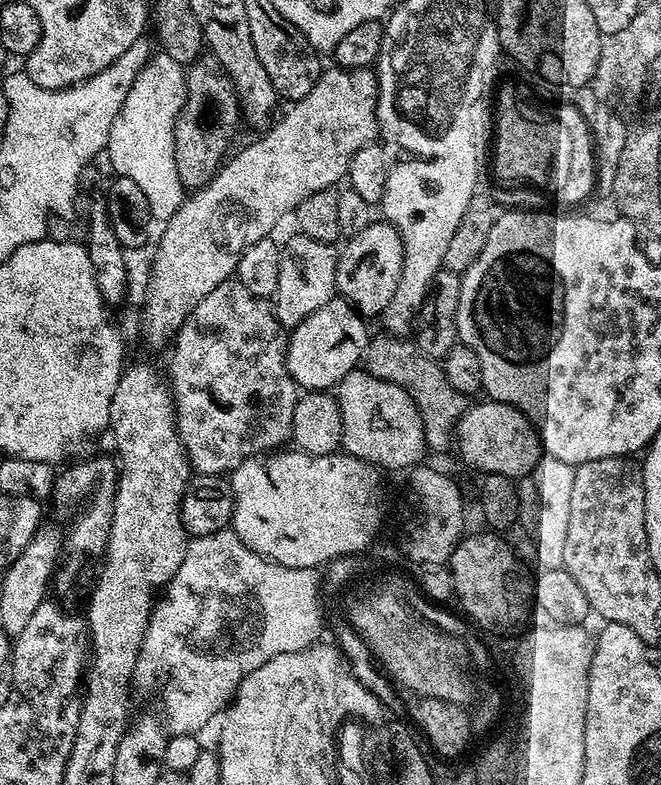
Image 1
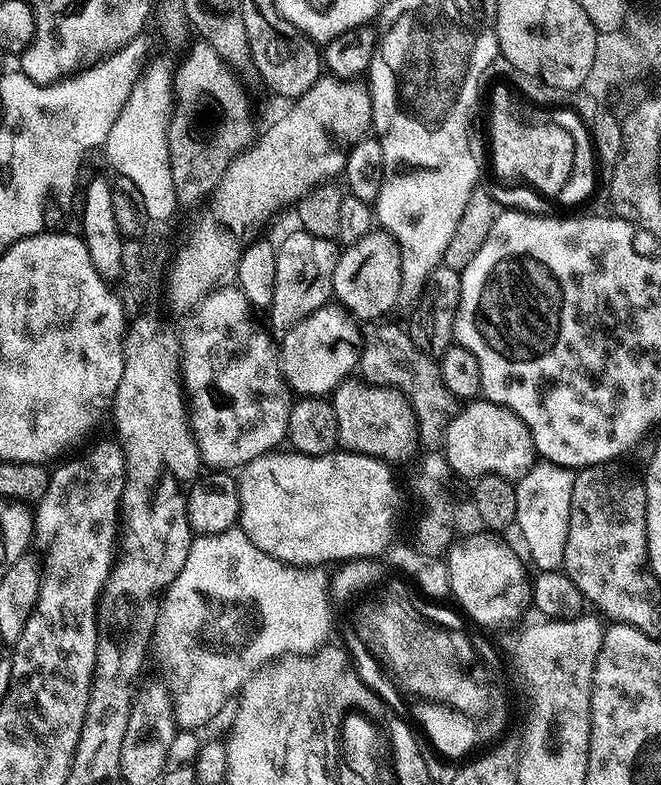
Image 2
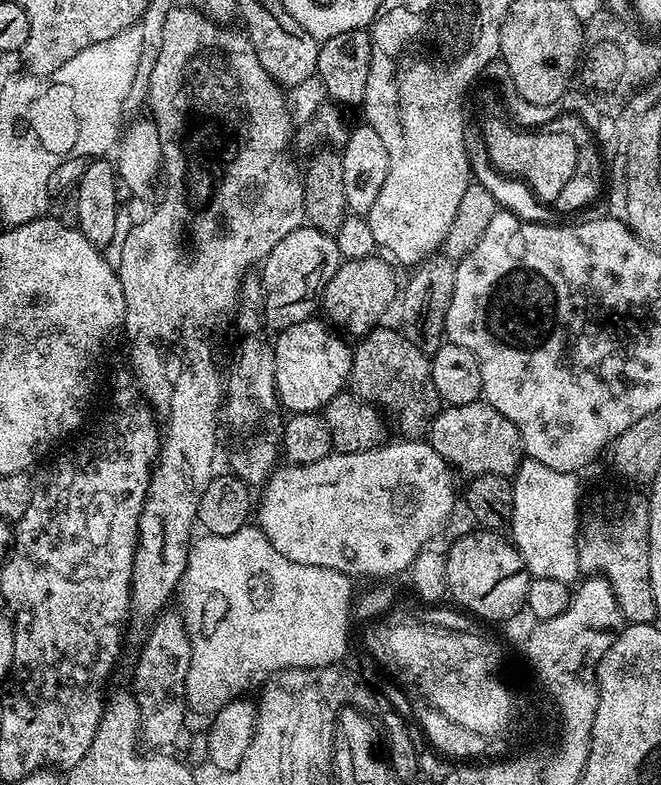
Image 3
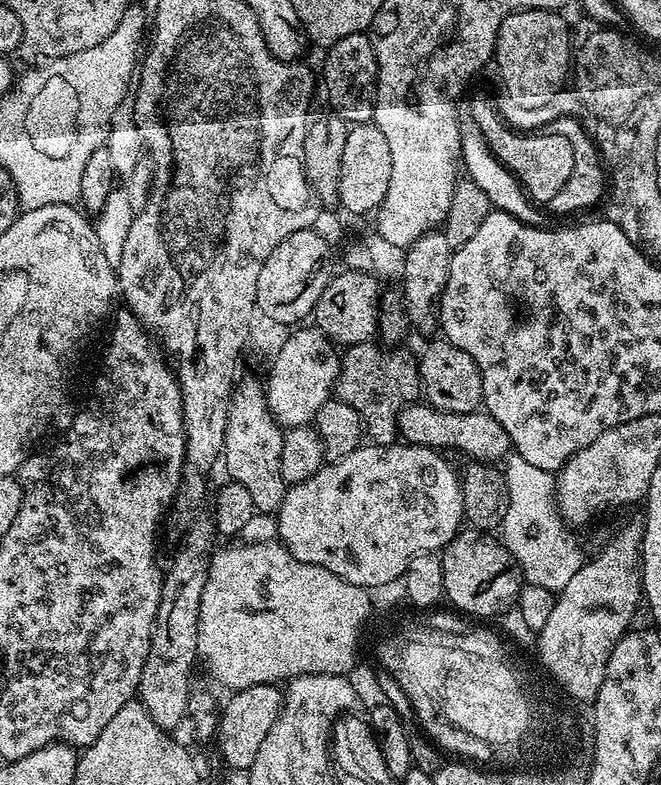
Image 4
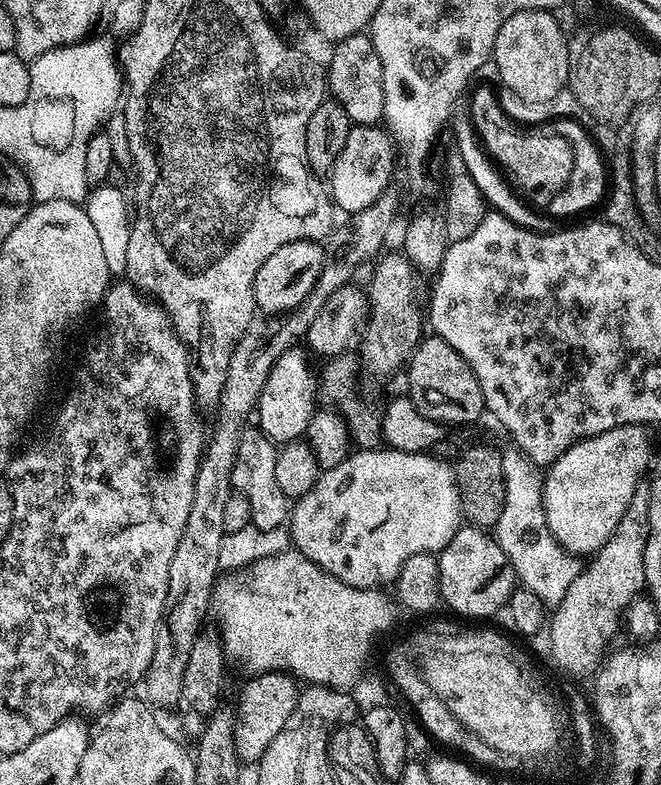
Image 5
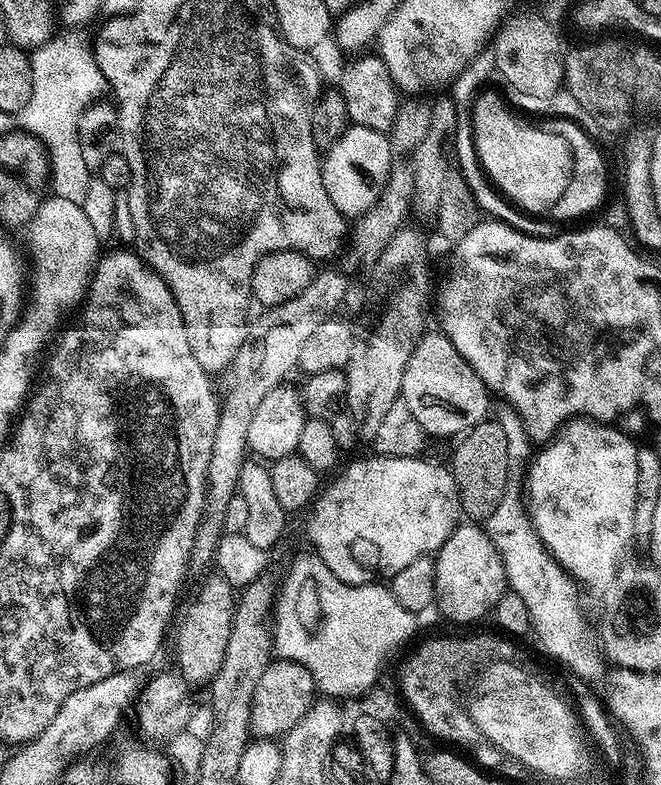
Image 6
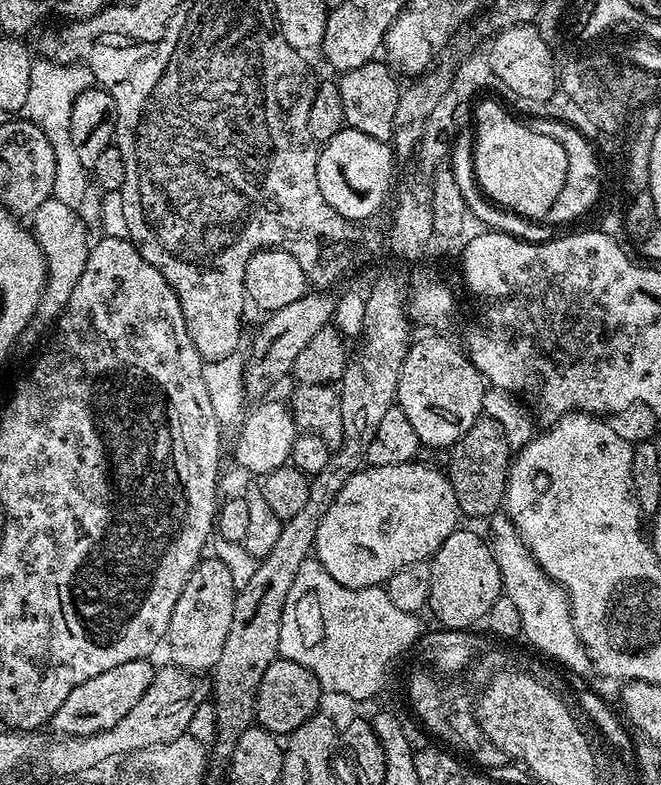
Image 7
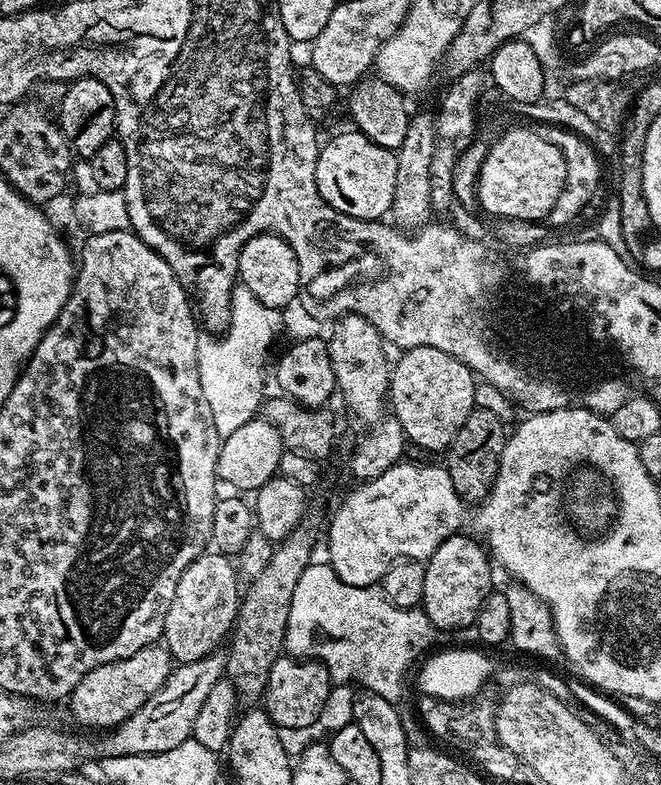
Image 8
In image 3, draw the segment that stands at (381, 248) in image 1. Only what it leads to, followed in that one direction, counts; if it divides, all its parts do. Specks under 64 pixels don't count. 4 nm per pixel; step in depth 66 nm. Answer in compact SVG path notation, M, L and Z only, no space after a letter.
M373 254L357 260L345 259L334 274L334 278L330 278L324 291L322 312L324 308L325 314L323 315L349 337L359 338L372 331L383 321L380 319L383 318L384 311L391 306L392 299L394 299L393 304L397 299L398 280L396 284L396 276L392 273L393 265L387 259L379 260L378 257L379 255Z

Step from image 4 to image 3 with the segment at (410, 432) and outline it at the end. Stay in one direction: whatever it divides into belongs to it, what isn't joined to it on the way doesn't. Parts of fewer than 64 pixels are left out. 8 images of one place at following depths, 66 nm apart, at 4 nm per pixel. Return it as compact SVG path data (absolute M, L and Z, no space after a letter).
M483 399L441 407L428 425L426 439L448 465L457 473L465 472L468 478L486 474L512 478L520 469L520 461L525 459L524 447L514 422L498 414L498 410Z

